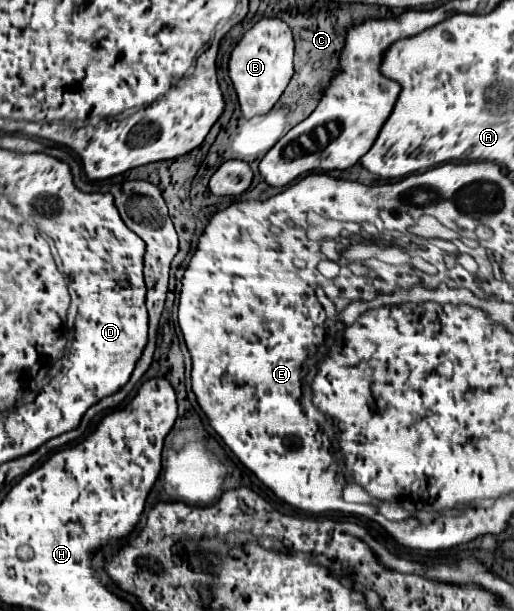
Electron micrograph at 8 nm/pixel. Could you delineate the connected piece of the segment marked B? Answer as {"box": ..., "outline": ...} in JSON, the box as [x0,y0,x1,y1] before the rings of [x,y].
{"box":[228,17,294,119],"outline":[[[264,17],[242,35],[242,39],[230,53],[228,75],[238,95],[244,119],[264,115],[274,107],[274,103],[280,99],[280,95],[284,93],[286,85],[294,75],[292,57],[294,57],[292,29],[278,17]]]}

